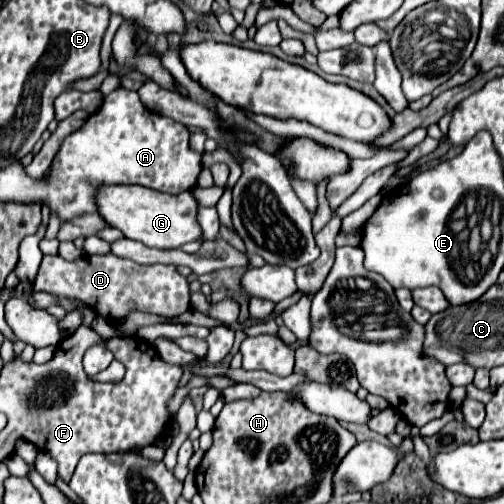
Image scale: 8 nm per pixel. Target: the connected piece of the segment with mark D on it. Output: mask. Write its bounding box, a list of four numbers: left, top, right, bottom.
[34,255,190,321]

